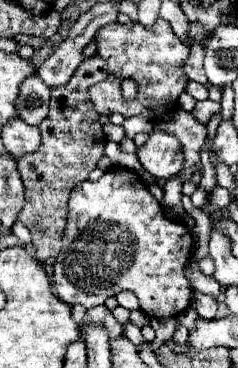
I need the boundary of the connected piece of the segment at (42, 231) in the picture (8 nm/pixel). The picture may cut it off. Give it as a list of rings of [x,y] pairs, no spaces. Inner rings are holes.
[[[94,54],[86,58],[74,72],[74,76],[64,84],[50,88],[52,102],[50,114],[38,126],[42,132],[42,144],[34,154],[26,154],[18,160],[18,170],[26,188],[26,204],[18,220],[32,234],[32,248],[36,250],[36,260],[40,264],[52,262],[60,252],[62,232],[66,228],[66,212],[70,192],[78,182],[88,180],[88,174],[96,168],[96,162],[104,156],[104,132],[98,124],[98,114],[88,100],[88,88],[108,76],[106,62]]]

